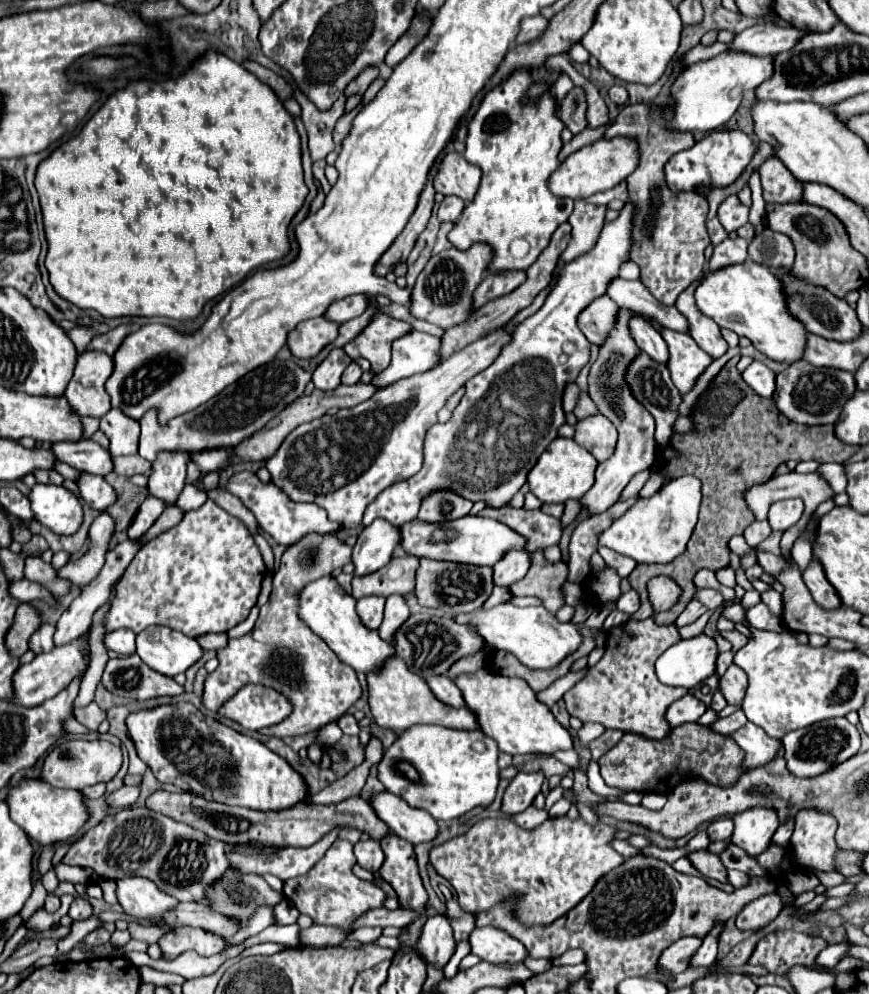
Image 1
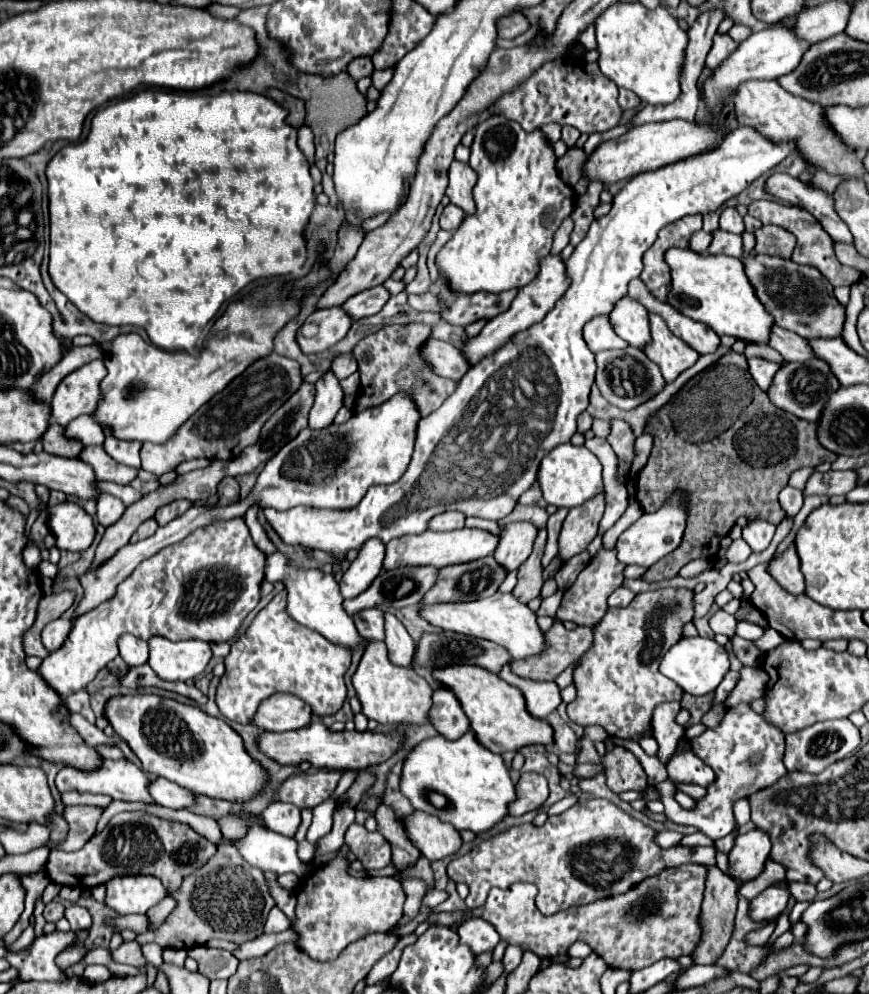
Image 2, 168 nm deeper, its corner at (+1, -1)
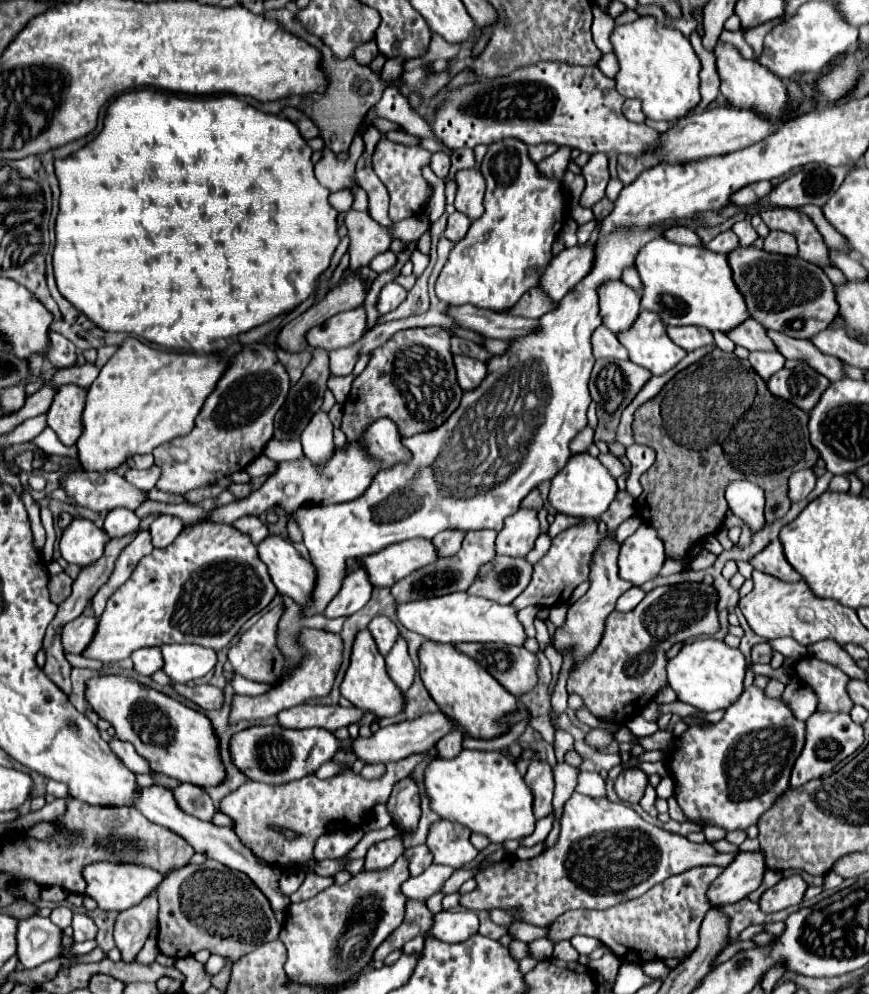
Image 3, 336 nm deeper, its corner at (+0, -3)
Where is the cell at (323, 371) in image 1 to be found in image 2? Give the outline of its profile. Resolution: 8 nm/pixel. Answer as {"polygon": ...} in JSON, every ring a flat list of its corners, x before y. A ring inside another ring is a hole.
{"polygon":[[326,372,316,382,316,400,310,410,310,428,312,430,324,430,334,422,336,412,342,408,344,392,338,384,338,378,332,372]]}

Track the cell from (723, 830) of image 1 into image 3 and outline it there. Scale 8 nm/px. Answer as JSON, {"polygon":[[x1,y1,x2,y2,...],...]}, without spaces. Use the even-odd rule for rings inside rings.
{"polygon":[[749,686,741,698,727,708,721,722,711,724,709,728,691,724,689,730,681,736,681,748,667,756,671,776,675,776,679,782,677,802,689,820,703,820,707,826,721,826,727,832,745,830,759,820,759,816,773,804,775,796,789,788,789,774,801,748,803,722,795,720,791,710,781,700,767,698,763,690]]}

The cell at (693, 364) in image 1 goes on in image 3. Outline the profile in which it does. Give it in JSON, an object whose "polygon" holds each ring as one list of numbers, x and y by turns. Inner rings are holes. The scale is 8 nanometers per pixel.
{"polygon":[[643,310,633,328,621,332,617,338,627,348,629,358,655,376,669,372,687,356,687,352,667,336,659,314,649,310]]}

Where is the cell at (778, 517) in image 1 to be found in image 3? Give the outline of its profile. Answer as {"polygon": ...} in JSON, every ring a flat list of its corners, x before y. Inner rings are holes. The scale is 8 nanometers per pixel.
{"polygon":[[799,470,789,478,787,496,791,502,799,502,799,500,807,498,807,494,813,490,815,480,811,474,813,474,813,470]]}

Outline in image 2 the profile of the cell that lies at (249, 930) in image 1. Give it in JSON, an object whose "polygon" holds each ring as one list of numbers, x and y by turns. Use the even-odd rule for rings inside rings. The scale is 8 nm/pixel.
{"polygon":[[196,946,188,950,188,956,192,956,198,962,198,972,206,978,230,978,238,966,238,960,232,956,232,952,226,950,212,950,204,946]]}

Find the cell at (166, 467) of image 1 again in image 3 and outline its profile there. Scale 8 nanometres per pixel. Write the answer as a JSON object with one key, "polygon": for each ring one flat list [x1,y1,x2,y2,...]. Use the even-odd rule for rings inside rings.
{"polygon":[[163,514,163,516,155,518,155,522,149,528,151,538,153,538,153,546,165,548,167,544,171,544,181,534,181,530,183,530,183,522,177,516]]}

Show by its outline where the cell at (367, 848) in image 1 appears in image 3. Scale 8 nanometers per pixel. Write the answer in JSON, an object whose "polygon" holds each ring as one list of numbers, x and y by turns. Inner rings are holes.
{"polygon":[[395,836,391,840,377,842,367,850,363,870,383,870,383,868,391,866,403,854,403,850,405,850,403,840,399,836]]}

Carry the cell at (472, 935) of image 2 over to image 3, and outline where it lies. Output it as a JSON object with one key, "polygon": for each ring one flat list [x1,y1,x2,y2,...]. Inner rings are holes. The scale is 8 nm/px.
{"polygon":[[439,912,431,936,445,942,463,942,479,932,479,918,475,912]]}

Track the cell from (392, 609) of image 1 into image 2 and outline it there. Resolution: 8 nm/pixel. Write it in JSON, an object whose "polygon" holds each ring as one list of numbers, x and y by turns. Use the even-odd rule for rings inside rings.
{"polygon":[[386,614,386,640,384,642,388,646,388,658,392,664,402,666,402,668,408,668,412,664,416,644,406,632,406,628,402,626,402,622,392,614]]}

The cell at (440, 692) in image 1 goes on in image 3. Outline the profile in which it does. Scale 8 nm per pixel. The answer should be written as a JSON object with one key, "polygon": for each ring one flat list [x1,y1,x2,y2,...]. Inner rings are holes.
{"polygon":[[451,730,447,736,443,736,443,738,437,742,439,756,443,756,443,758,457,756,457,754,461,752,461,740,463,740,463,734,461,734,459,730]]}

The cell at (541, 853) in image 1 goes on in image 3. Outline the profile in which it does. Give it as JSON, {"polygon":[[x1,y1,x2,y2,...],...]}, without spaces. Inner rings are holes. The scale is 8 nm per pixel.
{"polygon":[[575,792,567,802,563,816,559,820,561,830,557,844,543,850,539,856,529,860,519,860,509,856,509,860,493,862,483,866,475,874,477,888,461,896,461,906,469,910,491,910,491,908,519,908,519,918,533,926,549,926,561,914,579,908,605,910,619,902,643,896,655,884,667,880,673,874,681,874,695,866,721,866,731,864,735,854,721,854,711,844,689,842,681,834,671,834,655,824,645,822,633,808,625,804,615,804,607,798,591,798]]}

